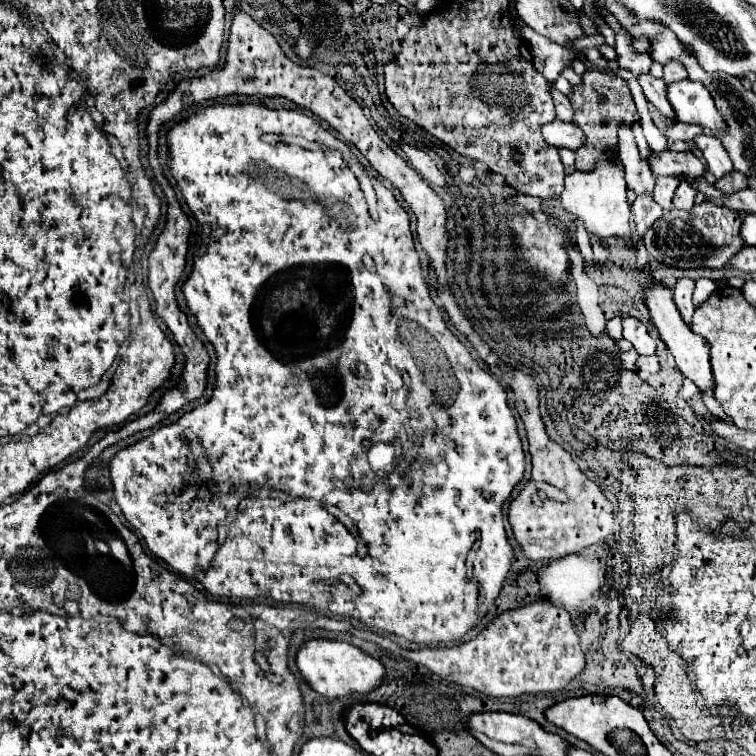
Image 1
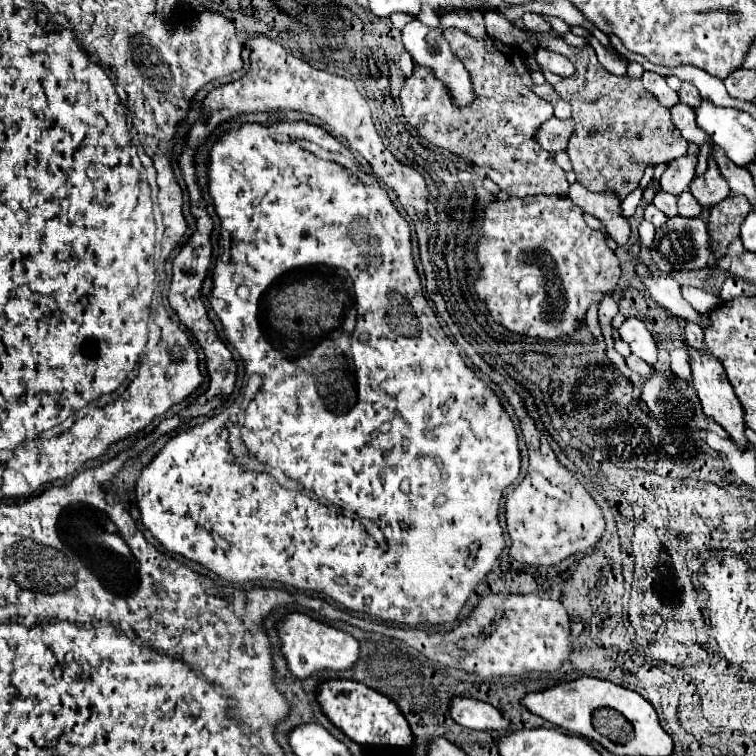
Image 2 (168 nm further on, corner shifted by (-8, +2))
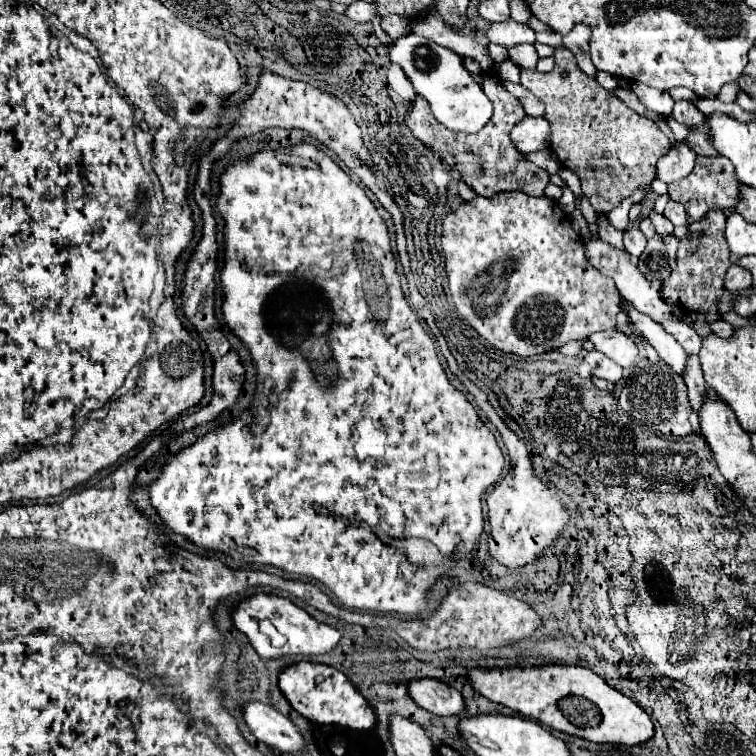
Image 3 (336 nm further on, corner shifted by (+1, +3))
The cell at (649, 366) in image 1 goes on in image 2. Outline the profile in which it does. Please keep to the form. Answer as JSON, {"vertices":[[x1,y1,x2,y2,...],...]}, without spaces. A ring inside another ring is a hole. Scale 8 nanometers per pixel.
{"vertices":[[629,355,629,357,627,357,627,365,629,365,633,371,637,371,641,377,649,377,649,375,653,373,653,369,651,369,643,359,637,359,635,355]]}

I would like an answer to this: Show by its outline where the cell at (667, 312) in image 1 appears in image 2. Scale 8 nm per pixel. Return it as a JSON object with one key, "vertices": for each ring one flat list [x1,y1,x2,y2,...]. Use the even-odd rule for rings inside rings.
{"vertices":[[685,343,685,347,687,347,687,355,689,355,689,359,691,359,693,385,695,385,697,397,699,397,699,401,701,401,701,405,703,405,705,415,709,415,709,417,713,417,717,423,721,423,721,425,723,425,723,429,731,435,733,443,735,443,739,449,747,449,747,447,749,447,749,441,747,441,747,439,745,439,745,435,743,435,743,427,745,427,745,423,743,423,743,407,741,407,741,403,739,403,737,395,733,393,733,387,731,387,731,385,729,385,729,381,725,379,725,369,721,367,721,363,717,363,717,359,713,359,713,355,709,355,709,351,707,351,707,349,705,349,705,351,693,351,693,347,689,347,687,343]]}

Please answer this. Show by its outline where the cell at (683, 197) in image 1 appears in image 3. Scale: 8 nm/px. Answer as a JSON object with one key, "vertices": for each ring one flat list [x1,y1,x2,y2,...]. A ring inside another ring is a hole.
{"vertices":[[672,200,668,202,668,206,666,206,666,210,664,210,664,216,666,216,674,226,684,226,686,220,688,220,684,206,678,204,678,202,672,202]]}

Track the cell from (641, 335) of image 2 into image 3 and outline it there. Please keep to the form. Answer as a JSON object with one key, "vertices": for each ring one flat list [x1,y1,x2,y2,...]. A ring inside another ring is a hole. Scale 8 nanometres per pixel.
{"vertices":[[616,328,592,334,590,342,594,344,594,348,598,352,608,356,610,360,614,360,622,368,628,368,638,356,638,348,636,348,634,340]]}

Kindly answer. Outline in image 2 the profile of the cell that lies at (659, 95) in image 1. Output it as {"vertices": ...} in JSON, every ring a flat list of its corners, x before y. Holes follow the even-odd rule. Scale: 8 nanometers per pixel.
{"vertices":[[677,103,671,107,671,115,673,115,673,123,677,125,677,129,681,131,681,135,695,145,701,145,703,141,709,141,709,137,705,137,705,131,701,131,695,123,695,111,691,107,685,107,685,103]]}

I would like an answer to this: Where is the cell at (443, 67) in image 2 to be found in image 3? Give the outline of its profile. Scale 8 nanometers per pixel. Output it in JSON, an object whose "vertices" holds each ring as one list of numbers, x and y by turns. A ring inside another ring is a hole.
{"vertices":[[408,34,394,42,390,48,390,62,398,64,408,80,414,84,414,90,430,104,434,118,454,132,478,132,492,118,492,102,484,96,482,86,476,82,472,74,468,74,462,66,462,58,434,44,428,38]]}

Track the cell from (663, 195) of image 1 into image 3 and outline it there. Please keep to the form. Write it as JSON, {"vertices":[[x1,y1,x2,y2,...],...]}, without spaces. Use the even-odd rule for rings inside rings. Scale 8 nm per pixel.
{"vertices":[[686,142,674,144,670,152,658,162,658,180,666,184,682,180,692,172,694,160,696,160,696,152]]}

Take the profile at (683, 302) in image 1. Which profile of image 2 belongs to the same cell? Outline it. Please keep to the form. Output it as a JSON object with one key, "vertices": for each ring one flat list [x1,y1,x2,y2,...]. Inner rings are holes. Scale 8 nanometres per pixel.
{"vertices":[[687,321,685,325,685,341,697,349,705,349,705,339,703,339,703,327,695,321]]}

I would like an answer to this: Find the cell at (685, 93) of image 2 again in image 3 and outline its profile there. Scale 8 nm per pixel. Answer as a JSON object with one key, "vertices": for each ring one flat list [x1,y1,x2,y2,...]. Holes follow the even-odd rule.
{"vertices":[[678,100,674,104,672,118,684,126,698,126,704,122,704,114,692,102,686,102,686,100]]}

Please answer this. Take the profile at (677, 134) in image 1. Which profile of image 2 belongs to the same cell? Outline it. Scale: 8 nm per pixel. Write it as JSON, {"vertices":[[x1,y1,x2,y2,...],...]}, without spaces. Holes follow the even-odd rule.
{"vertices":[[551,35,537,37,547,49,571,59,577,69,573,77,555,85,555,91,573,105,575,131,569,139,567,153,573,163,573,171,577,173,577,181,589,191,605,191,611,187,621,199,625,199,627,193,639,187,647,163,657,165,687,155,689,143,681,139,681,133,671,121,669,109,641,85,641,79,611,75,597,61,593,47,577,49,567,45,565,39]]}

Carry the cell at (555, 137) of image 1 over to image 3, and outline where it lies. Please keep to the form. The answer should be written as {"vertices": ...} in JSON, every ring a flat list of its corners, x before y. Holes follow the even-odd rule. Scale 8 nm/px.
{"vertices":[[526,116,524,120,520,120,512,132,510,132,510,142,516,146,516,150,520,150,522,154,528,152,536,152,546,148,548,142,548,122,544,118,532,118]]}

